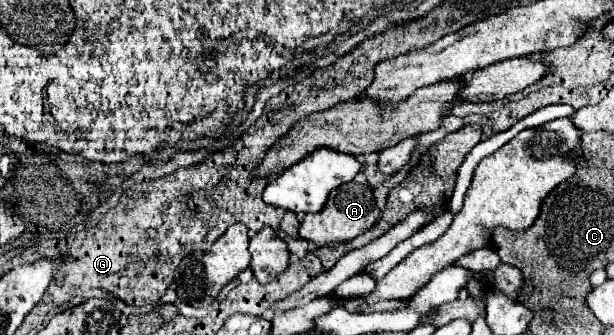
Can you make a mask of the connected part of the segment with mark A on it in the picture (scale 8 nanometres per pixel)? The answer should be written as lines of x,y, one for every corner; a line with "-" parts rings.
349,181
347,185
339,185
339,189
333,189
329,193
327,205
319,213
307,213
299,225
299,235
307,241
313,241
315,245
327,245
327,243
341,243
351,241
353,237
365,233
369,227
373,227
379,219
381,211
375,205
373,193
369,187
363,187
355,181

